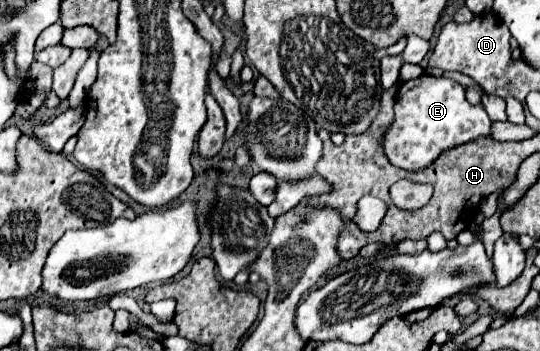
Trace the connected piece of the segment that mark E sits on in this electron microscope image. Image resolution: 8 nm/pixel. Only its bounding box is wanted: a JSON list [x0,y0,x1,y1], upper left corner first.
[385,75,491,171]

